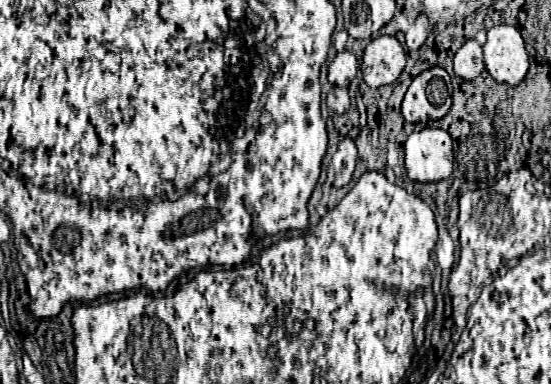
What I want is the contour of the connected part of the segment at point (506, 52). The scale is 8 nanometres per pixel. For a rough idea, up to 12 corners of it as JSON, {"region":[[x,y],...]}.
{"region":[[515,26],[487,32],[487,72],[517,86],[529,70],[525,42]]}

